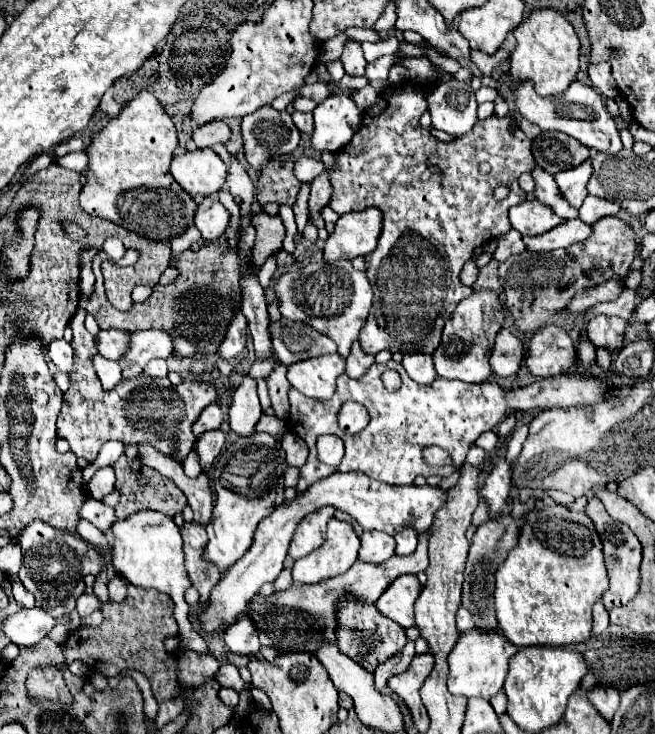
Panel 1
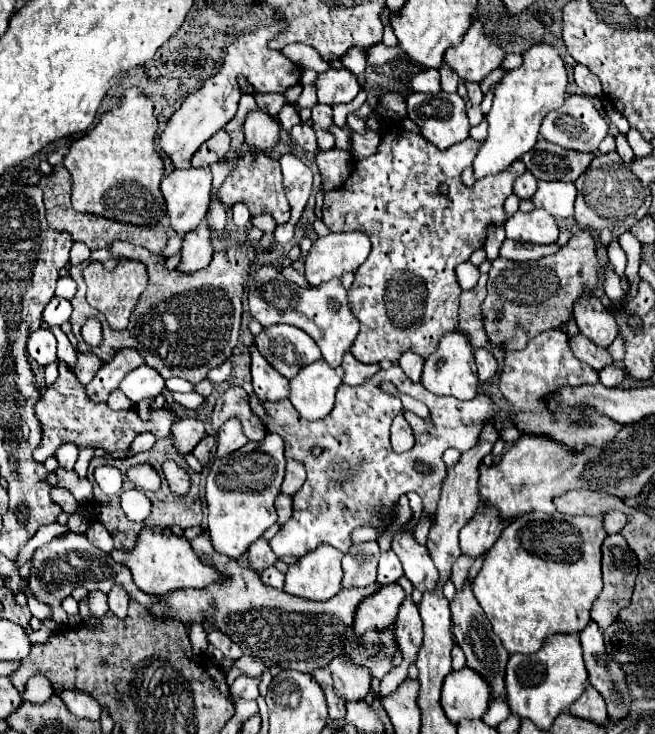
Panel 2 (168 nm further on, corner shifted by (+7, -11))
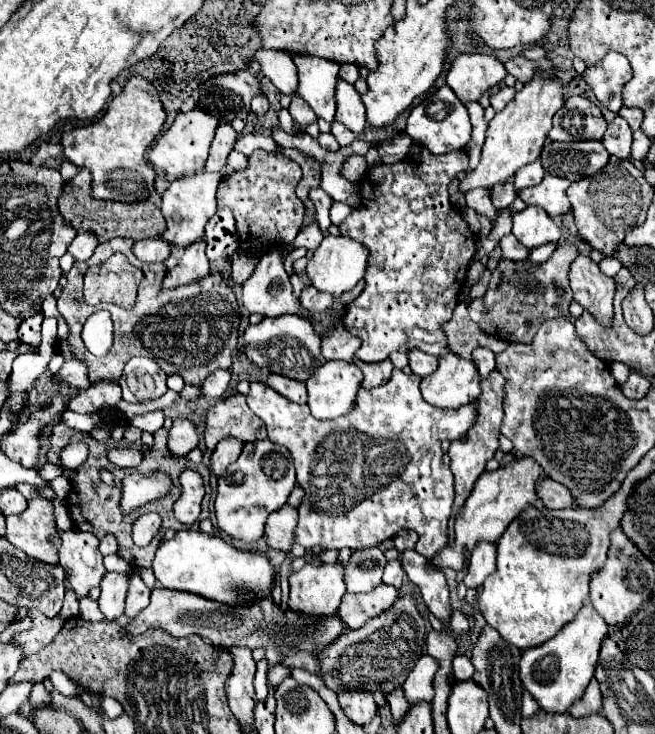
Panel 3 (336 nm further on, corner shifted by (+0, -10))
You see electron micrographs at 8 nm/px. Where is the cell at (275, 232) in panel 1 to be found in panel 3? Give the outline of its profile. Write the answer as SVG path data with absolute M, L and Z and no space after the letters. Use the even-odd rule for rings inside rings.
M115 237L109 243L99 245L105 249L105 255L95 255L93 259L81 263L75 261L71 271L67 273L69 285L61 291L57 299L57 309L61 317L69 323L71 335L59 343L59 353L61 345L65 345L65 351L87 363L89 367L89 379L91 383L109 379L109 381L119 381L123 365L131 357L147 357L153 359L167 375L177 373L183 377L185 383L189 385L201 385L215 369L229 369L233 361L233 353L237 349L237 339L239 339L239 323L241 323L241 313L237 305L237 297L233 293L233 287L223 279L219 271L211 271L207 277L189 283L189 285L179 285L173 289L163 289L163 279L167 275L167 267L163 263L143 263L133 255L133 239L127 237ZM121 251L127 255L129 263L139 267L145 277L139 285L137 291L137 303L131 311L125 311L117 305L107 305L107 307L91 307L83 299L83 275L89 265L101 263L107 259L107 255ZM97 309L107 309L113 317L115 323L115 341L107 357L93 357L87 347L81 341L81 329L83 323L89 315L93 315Z

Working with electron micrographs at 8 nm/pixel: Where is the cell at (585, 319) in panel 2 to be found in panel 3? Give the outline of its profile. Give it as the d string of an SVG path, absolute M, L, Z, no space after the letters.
M579 253L569 271L573 299L589 311L601 325L611 327L613 323L613 297L615 281L601 273L589 255Z

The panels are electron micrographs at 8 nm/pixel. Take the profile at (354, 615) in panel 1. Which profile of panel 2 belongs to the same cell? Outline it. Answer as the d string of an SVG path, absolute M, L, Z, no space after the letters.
M334 658L330 662L330 672L334 678L334 692L344 702L358 702L368 696L372 680L368 668L356 668L348 658Z

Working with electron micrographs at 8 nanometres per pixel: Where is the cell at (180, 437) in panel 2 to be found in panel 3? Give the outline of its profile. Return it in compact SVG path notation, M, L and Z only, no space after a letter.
M175 419L173 427L169 431L169 451L173 451L173 455L181 455L185 457L191 449L195 449L199 445L199 433L197 427L193 425L193 421L189 419Z

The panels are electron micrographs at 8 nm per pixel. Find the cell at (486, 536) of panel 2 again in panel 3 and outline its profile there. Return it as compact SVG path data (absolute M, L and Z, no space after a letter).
M479 541L473 551L471 551L471 561L467 575L463 583L467 587L479 587L483 581L495 571L495 555L497 555L497 545L489 541Z

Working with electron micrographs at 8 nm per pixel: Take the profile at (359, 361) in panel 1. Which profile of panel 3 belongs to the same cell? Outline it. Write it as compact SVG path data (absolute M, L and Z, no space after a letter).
M353 359L353 363L361 369L363 373L363 381L361 381L361 387L363 389L373 389L373 387L379 387L381 383L389 381L389 375L393 371L393 363L387 359L387 361L381 361L381 363L365 363L361 359Z

